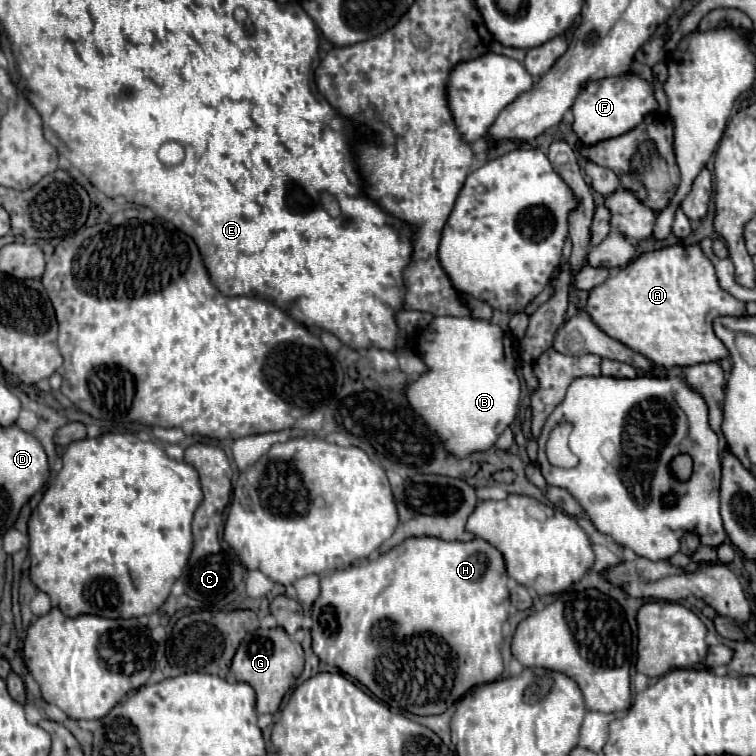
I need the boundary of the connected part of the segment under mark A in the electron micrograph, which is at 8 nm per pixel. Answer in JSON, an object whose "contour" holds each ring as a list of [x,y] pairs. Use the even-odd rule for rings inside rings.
{"contour":[[[675,244],[641,254],[615,276],[611,274],[609,282],[595,286],[585,310],[611,338],[625,342],[625,346],[667,370],[727,358],[729,350],[715,336],[713,322],[719,316],[747,316],[745,302],[719,286],[713,262],[697,244],[687,248]]]}

